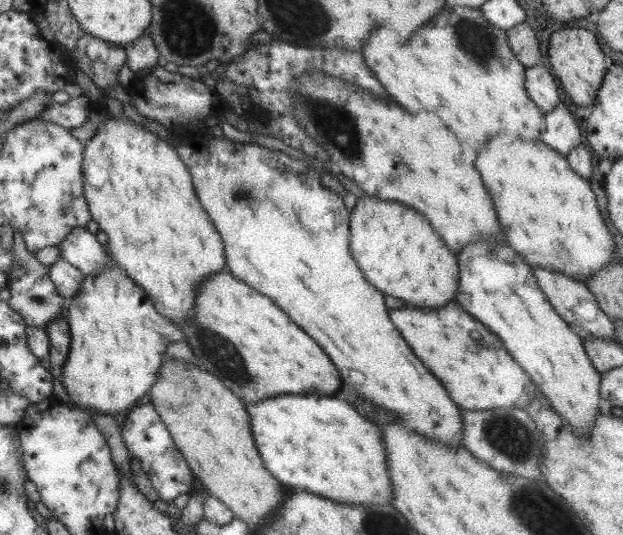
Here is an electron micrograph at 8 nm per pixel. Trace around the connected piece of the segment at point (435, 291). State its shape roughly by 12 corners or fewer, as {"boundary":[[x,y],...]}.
{"boundary":[[375,197],[349,211],[349,253],[383,295],[454,301],[457,263],[429,221]]}

